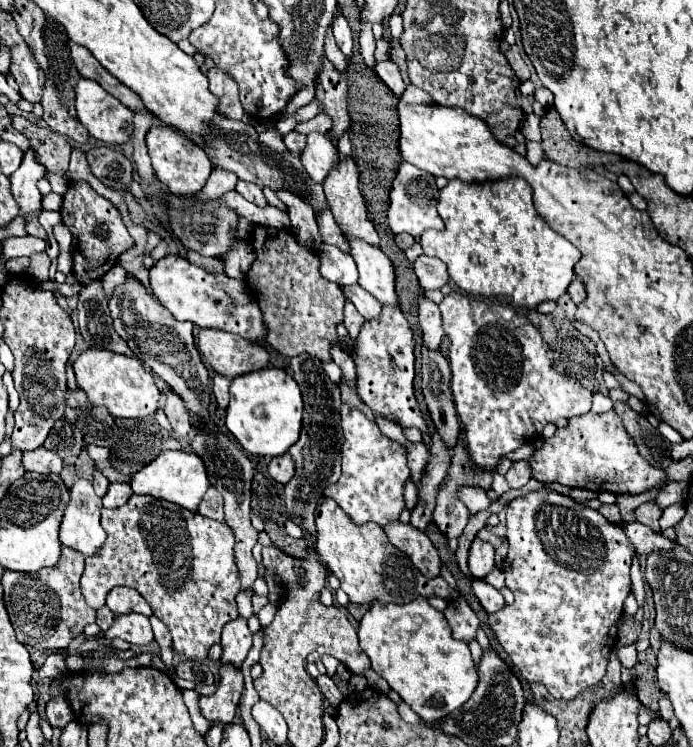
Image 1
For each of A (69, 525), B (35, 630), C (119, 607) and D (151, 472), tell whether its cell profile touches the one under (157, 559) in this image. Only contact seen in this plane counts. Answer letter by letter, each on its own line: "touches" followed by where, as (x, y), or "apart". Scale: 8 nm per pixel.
A: touches (104, 532)
B: touches (81, 592)
C: touches (136, 590)
D: touches (166, 500)

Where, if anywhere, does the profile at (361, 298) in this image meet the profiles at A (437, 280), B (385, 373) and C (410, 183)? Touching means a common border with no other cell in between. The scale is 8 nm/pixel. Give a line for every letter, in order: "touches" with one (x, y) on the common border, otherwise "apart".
A: apart
B: touches (378, 317)
C: apart

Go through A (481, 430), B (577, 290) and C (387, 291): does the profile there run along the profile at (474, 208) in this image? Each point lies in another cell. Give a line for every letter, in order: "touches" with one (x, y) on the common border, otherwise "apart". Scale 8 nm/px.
A: touches (472, 297)
B: touches (570, 283)
C: apart

